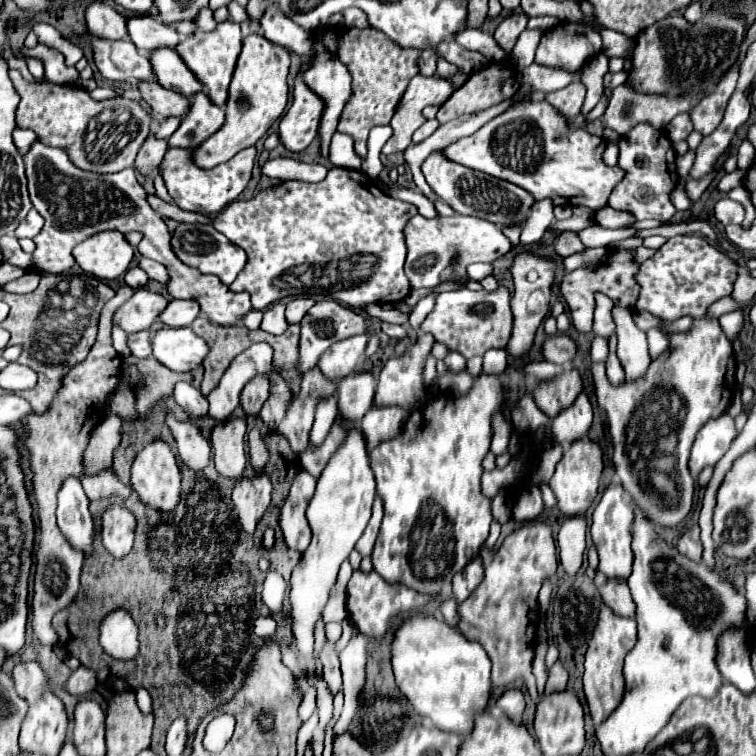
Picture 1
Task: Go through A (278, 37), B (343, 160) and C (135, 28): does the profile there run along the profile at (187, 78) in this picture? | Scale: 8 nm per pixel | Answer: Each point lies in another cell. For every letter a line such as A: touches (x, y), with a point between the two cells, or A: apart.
A: apart
B: apart
C: touches (158, 47)

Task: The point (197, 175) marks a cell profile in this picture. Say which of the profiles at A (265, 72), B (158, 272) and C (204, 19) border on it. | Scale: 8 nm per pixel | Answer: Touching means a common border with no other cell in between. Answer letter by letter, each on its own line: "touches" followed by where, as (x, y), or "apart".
A: touches (220, 163)
B: apart
C: apart

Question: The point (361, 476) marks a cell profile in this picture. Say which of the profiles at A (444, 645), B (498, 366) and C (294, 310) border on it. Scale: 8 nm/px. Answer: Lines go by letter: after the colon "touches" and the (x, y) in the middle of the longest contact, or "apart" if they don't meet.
A: apart
B: apart
C: apart

